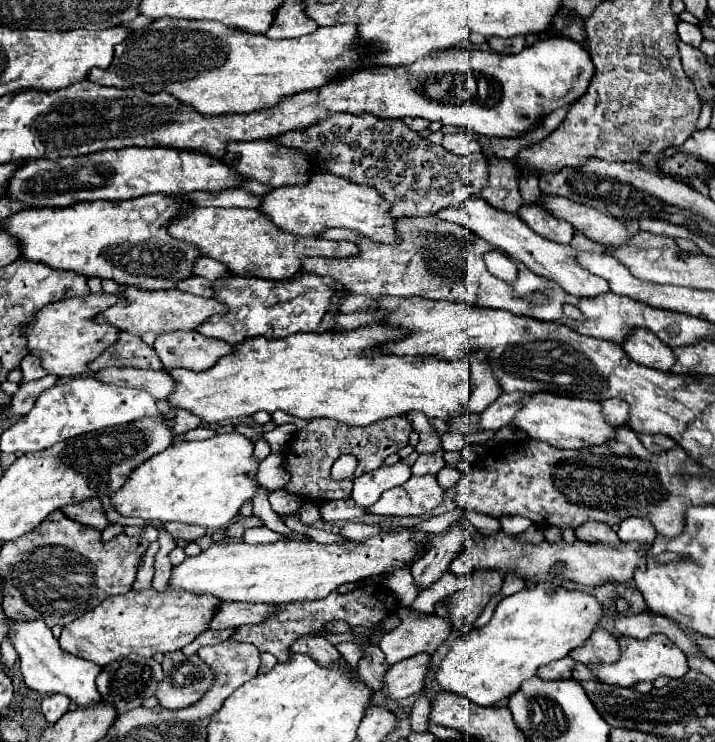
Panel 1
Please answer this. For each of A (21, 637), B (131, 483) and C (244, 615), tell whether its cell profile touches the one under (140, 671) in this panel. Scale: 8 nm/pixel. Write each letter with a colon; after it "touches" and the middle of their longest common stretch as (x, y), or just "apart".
A: touches (96, 687)
B: apart
C: apart

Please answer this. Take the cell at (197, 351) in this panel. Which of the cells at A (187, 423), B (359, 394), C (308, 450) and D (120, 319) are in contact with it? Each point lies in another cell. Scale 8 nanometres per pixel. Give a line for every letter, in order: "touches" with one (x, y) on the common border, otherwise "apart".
A: apart
B: touches (202, 370)
C: apart
D: touches (176, 330)

